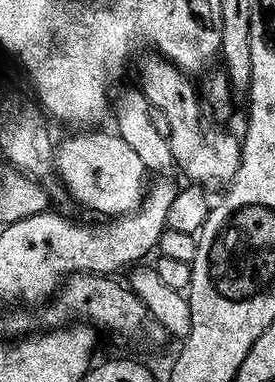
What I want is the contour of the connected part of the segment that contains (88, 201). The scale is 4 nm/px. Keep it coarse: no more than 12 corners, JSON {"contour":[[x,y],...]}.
{"contour":[[115,131],[54,146],[59,180],[107,219],[149,188],[140,156]]}

